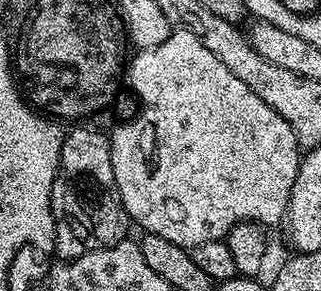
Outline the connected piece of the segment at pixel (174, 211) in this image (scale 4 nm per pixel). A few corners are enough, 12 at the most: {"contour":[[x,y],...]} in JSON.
{"contour":[[193,33],[129,63],[128,220],[188,249],[282,224],[289,121]]}

